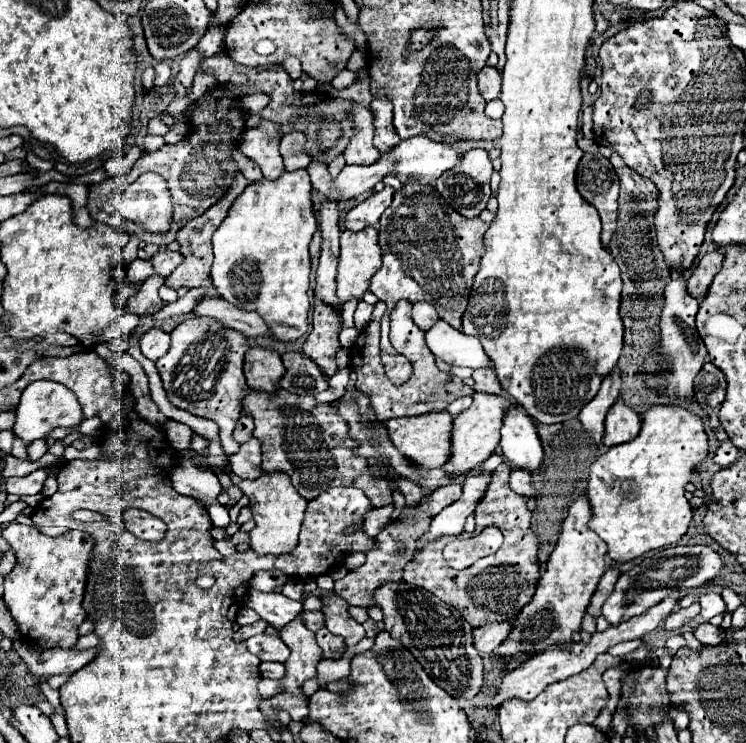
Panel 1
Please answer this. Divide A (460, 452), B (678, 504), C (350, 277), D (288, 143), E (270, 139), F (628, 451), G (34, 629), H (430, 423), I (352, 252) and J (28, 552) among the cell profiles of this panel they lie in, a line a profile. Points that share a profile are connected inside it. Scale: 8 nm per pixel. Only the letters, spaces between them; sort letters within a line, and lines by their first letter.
A
B F
C I
D
E
G J
H

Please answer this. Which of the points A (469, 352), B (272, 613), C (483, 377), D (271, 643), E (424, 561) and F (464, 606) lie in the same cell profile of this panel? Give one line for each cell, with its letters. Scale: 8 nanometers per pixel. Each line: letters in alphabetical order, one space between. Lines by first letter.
A
B
C
D
E F

